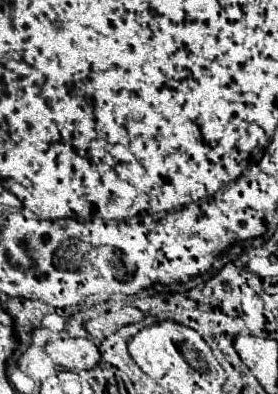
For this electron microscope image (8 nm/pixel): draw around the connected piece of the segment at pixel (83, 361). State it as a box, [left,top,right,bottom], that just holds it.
[45,337,99,369]

